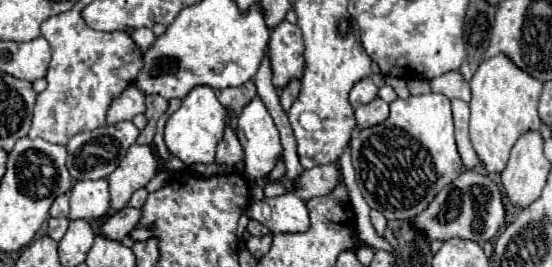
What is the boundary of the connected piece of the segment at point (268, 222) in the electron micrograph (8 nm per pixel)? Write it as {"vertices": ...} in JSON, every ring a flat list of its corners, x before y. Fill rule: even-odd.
{"vertices":[[292,191,280,197,272,197,272,199,266,197,264,201,272,207,270,219,262,219,260,213,254,215,252,209,248,209,248,213,250,217,260,219,272,233,300,233,310,227,306,203,300,197,296,197]]}

